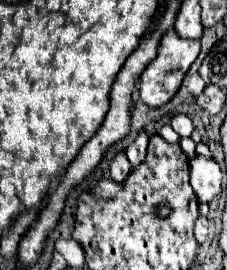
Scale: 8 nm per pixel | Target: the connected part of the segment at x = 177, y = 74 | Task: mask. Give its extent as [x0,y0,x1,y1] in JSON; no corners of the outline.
[139,28,201,108]

